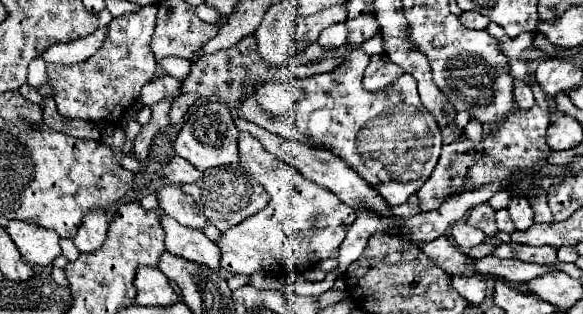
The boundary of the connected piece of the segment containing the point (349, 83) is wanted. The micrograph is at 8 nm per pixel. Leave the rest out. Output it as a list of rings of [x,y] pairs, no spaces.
[[[353,48],[343,64],[339,64],[335,70],[325,72],[325,74],[313,74],[307,78],[297,78],[297,80],[285,80],[285,82],[265,82],[253,90],[253,98],[257,104],[269,112],[271,116],[287,116],[295,122],[299,132],[303,132],[315,146],[321,146],[339,158],[343,158],[369,186],[373,186],[389,206],[403,204],[411,194],[415,194],[423,180],[395,180],[379,160],[363,160],[359,152],[355,152],[355,136],[359,136],[359,128],[371,120],[371,116],[379,116],[383,108],[391,108],[391,100],[399,100],[399,104],[411,104],[411,108],[419,108],[423,112],[423,120],[427,120],[427,128],[431,128],[431,140],[435,140],[435,148],[441,148],[441,132],[439,126],[435,124],[435,118],[423,108],[419,94],[417,94],[417,84],[411,74],[403,74],[397,80],[397,88],[389,88],[387,92],[371,94],[361,86],[361,74],[365,66],[369,64],[369,56],[361,48]]]

